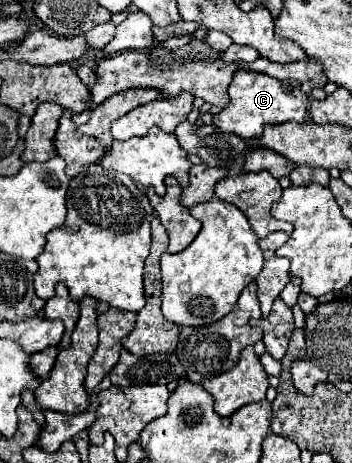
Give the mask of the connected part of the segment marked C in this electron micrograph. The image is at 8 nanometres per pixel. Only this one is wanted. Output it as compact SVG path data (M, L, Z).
M237 69L233 83L229 85L229 103L223 107L221 113L213 117L213 123L227 133L233 133L241 139L257 139L263 133L265 125L297 121L303 123L307 117L309 99L299 89L297 81L279 81L271 75L263 75L257 71Z

